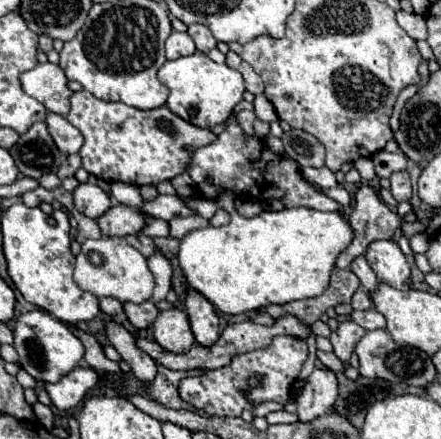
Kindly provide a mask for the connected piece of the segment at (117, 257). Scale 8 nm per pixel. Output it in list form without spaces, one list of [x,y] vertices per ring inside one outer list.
[[[102,236],[96,240],[82,242],[82,250],[76,256],[74,282],[80,290],[86,290],[98,298],[116,298],[124,302],[146,302],[154,290],[154,276],[146,264],[146,258],[130,246],[124,238]]]

